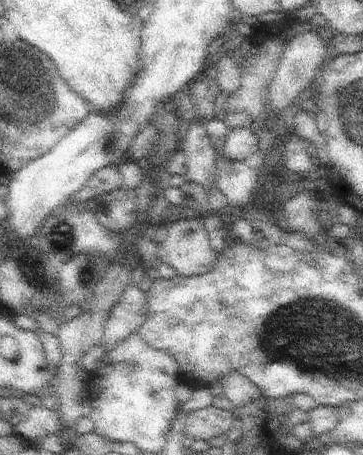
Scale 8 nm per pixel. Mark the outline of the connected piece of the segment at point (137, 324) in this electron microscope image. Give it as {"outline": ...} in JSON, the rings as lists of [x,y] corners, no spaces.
{"outline":[[[131,284],[111,308],[101,346],[109,351],[123,343],[130,335],[137,334],[148,314],[148,295],[137,285]]]}

